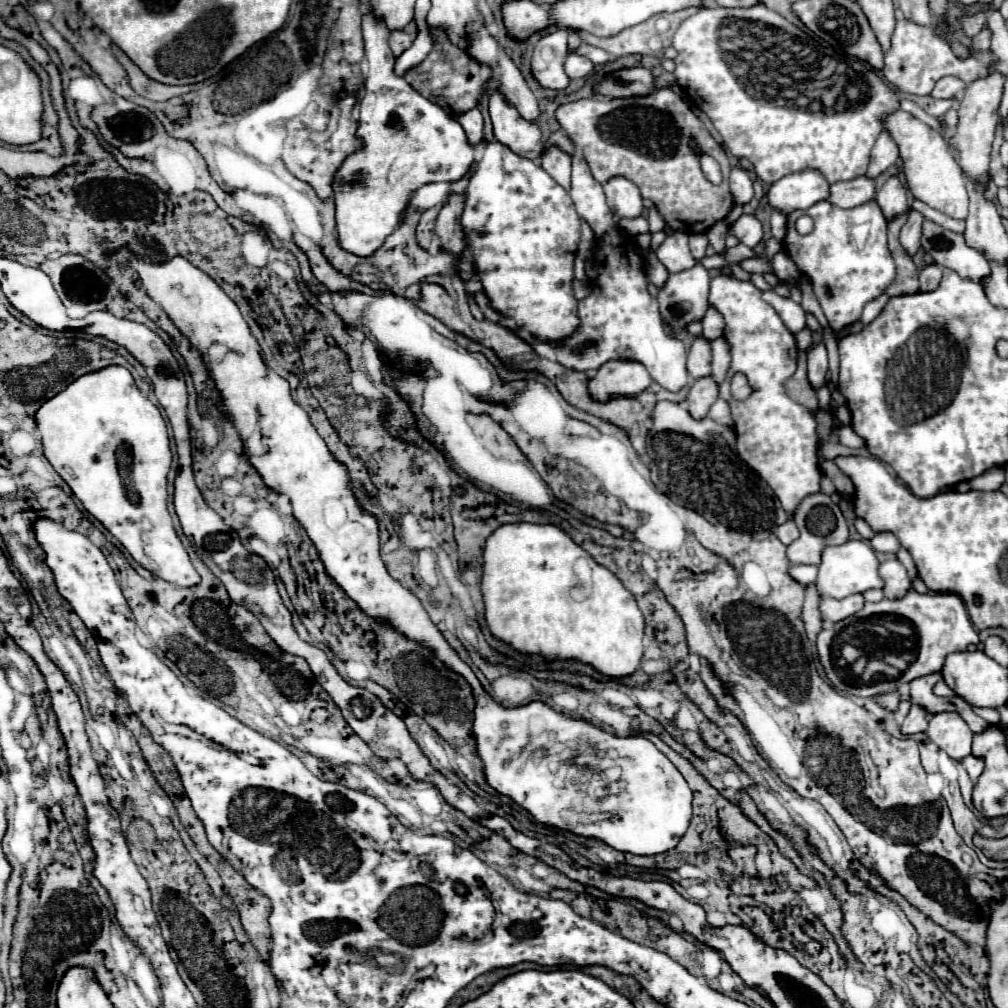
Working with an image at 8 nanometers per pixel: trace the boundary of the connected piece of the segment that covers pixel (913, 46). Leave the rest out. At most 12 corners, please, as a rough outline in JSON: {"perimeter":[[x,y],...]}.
{"perimeter":[[898,22],[884,78],[930,94],[944,76],[986,76],[980,58],[954,58],[934,24]]}

